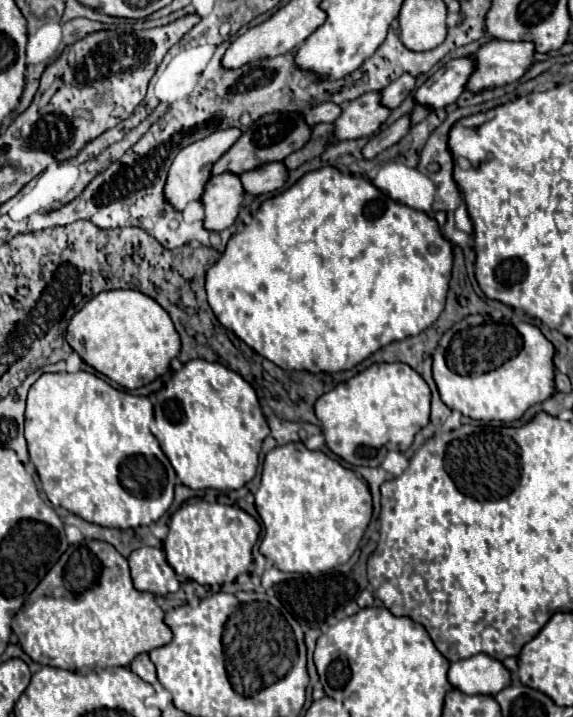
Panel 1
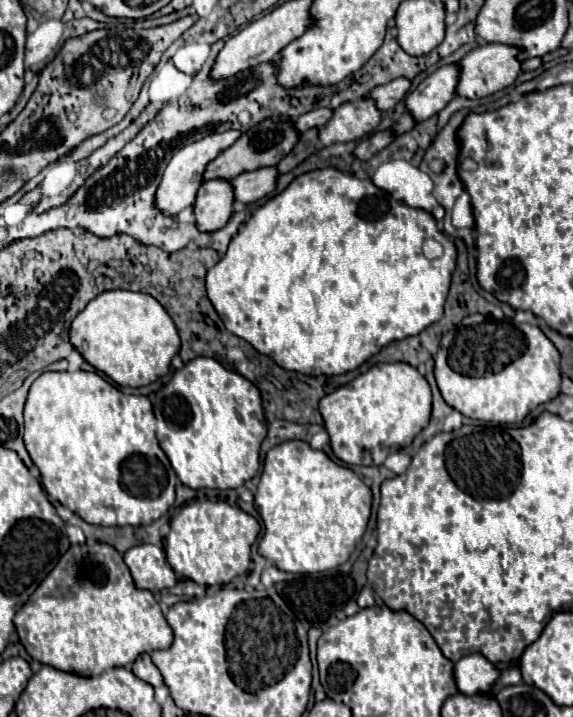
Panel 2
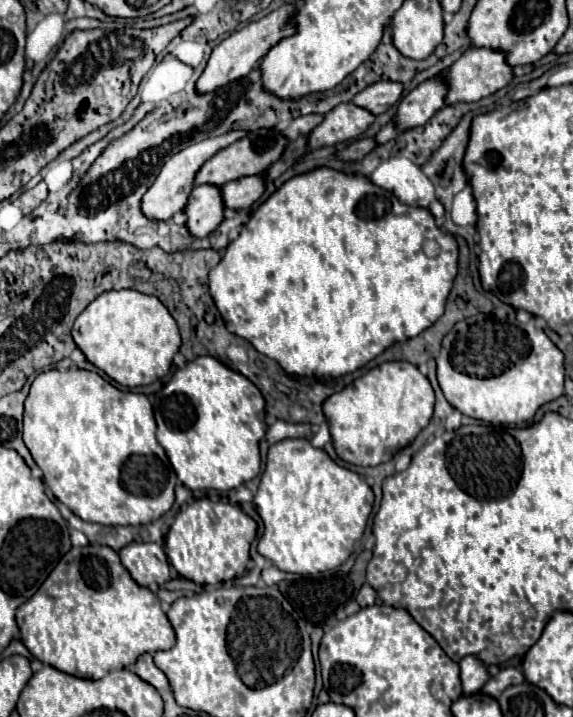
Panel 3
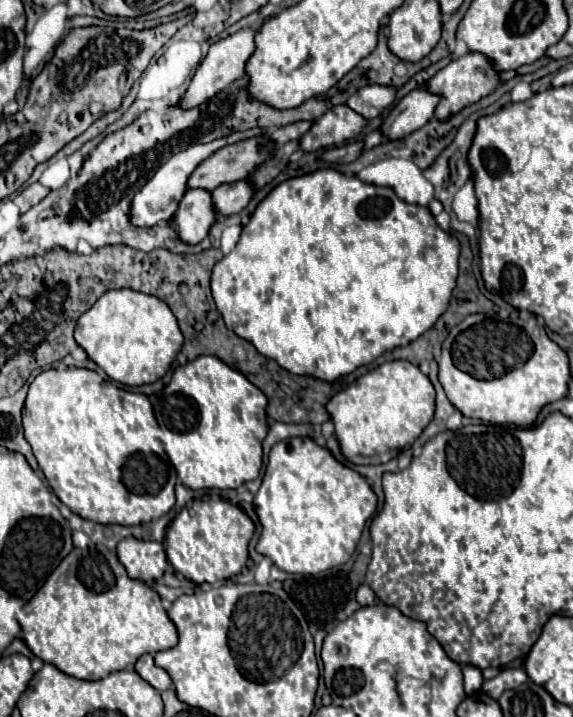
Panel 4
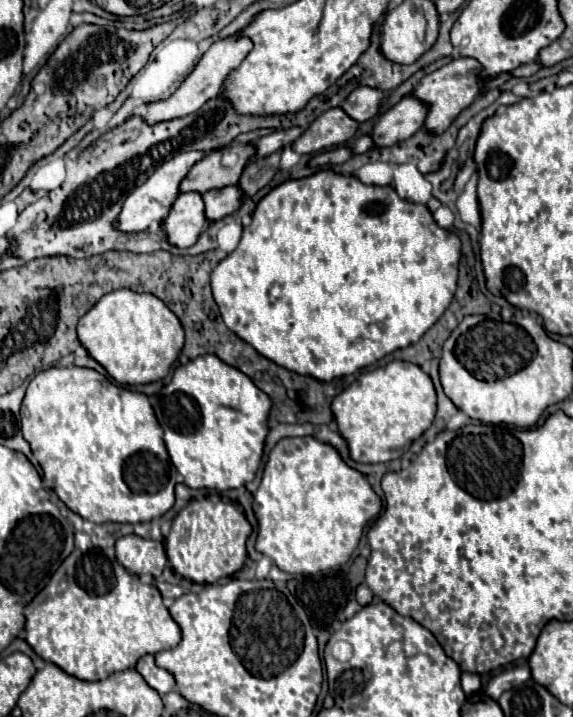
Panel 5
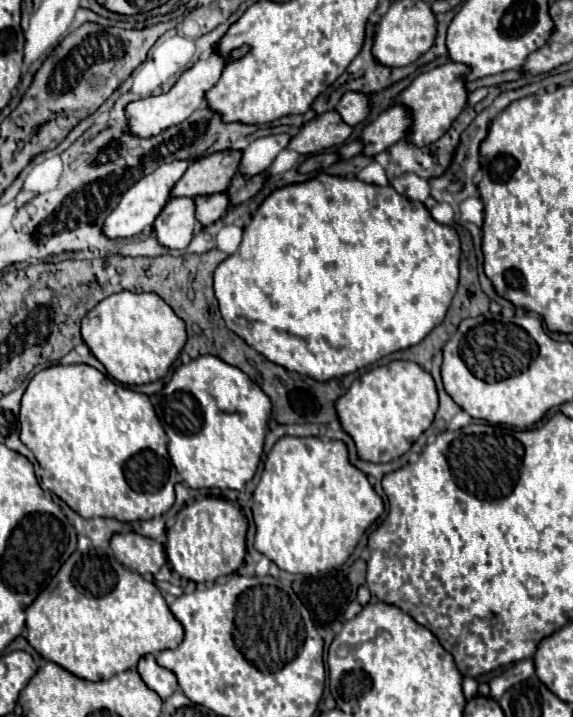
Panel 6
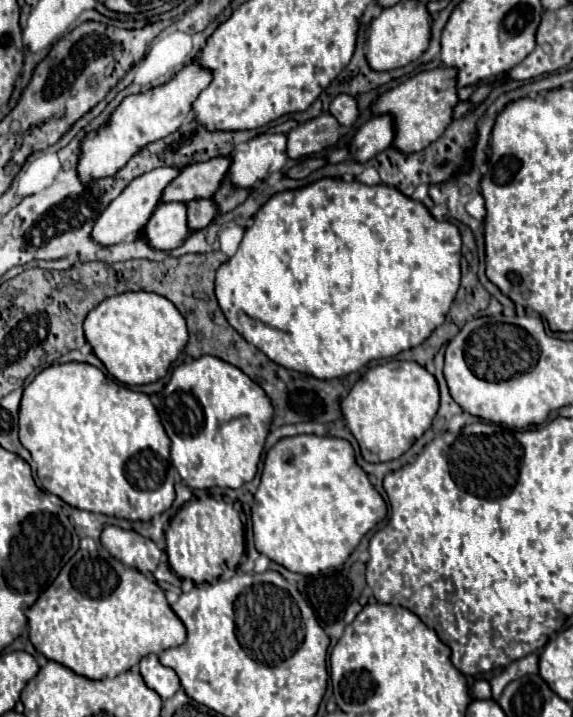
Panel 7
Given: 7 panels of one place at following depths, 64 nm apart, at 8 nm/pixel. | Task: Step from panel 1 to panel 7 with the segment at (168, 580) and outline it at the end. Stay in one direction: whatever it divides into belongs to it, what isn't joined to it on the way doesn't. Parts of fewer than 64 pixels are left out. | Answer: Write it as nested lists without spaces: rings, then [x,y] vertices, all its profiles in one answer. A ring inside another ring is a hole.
[[[112,524],[102,528],[100,542],[124,566],[140,572],[154,572],[162,558],[162,550],[150,538],[144,538],[134,530],[116,528]]]

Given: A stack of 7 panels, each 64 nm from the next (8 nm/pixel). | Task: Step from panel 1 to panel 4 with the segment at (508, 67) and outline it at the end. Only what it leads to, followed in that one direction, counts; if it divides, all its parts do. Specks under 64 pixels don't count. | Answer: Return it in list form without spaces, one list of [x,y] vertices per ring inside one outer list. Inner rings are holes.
[[[468,52],[464,54],[460,60],[452,60],[448,66],[444,66],[442,70],[438,70],[428,82],[426,82],[426,90],[440,96],[440,102],[434,110],[434,116],[440,122],[446,122],[448,118],[452,118],[456,112],[460,112],[462,108],[478,102],[482,96],[488,96],[496,86],[500,84],[498,74],[492,68],[492,62],[476,52]]]

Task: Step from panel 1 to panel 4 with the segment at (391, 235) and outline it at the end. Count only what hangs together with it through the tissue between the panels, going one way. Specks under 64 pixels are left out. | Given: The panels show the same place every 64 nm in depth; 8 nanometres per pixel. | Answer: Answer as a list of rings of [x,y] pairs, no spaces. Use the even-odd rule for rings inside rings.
[[[322,168],[312,174],[284,180],[256,206],[254,214],[250,216],[250,222],[242,230],[236,248],[230,254],[226,254],[212,270],[212,296],[216,298],[216,308],[222,314],[224,324],[240,338],[252,342],[260,354],[276,360],[282,368],[286,368],[292,374],[314,376],[326,382],[334,382],[336,378],[346,376],[356,368],[370,364],[384,352],[410,344],[412,340],[416,340],[420,334],[424,334],[428,328],[434,326],[434,322],[448,308],[452,290],[456,286],[458,256],[460,256],[460,242],[436,224],[434,216],[426,206],[404,204],[404,200],[400,200],[392,192],[392,188],[366,184],[356,176],[344,176],[332,168]]]

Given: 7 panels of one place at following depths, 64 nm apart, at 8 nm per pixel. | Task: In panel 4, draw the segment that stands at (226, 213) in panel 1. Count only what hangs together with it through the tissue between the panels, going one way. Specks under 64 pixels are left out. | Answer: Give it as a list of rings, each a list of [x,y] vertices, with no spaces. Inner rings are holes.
[[[188,190],[172,218],[174,230],[184,244],[198,244],[208,236],[210,226],[216,220],[216,212],[212,208],[210,192],[206,190]]]

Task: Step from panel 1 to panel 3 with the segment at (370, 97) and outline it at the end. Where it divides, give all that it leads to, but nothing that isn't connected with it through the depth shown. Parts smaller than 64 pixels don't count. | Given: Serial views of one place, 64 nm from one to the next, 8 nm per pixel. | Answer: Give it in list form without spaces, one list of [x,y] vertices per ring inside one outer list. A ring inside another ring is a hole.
[[[352,102],[338,104],[308,134],[308,148],[316,150],[322,146],[338,146],[342,142],[356,140],[362,132],[366,132],[366,128],[372,122],[374,122],[374,116],[368,110],[358,108]]]

